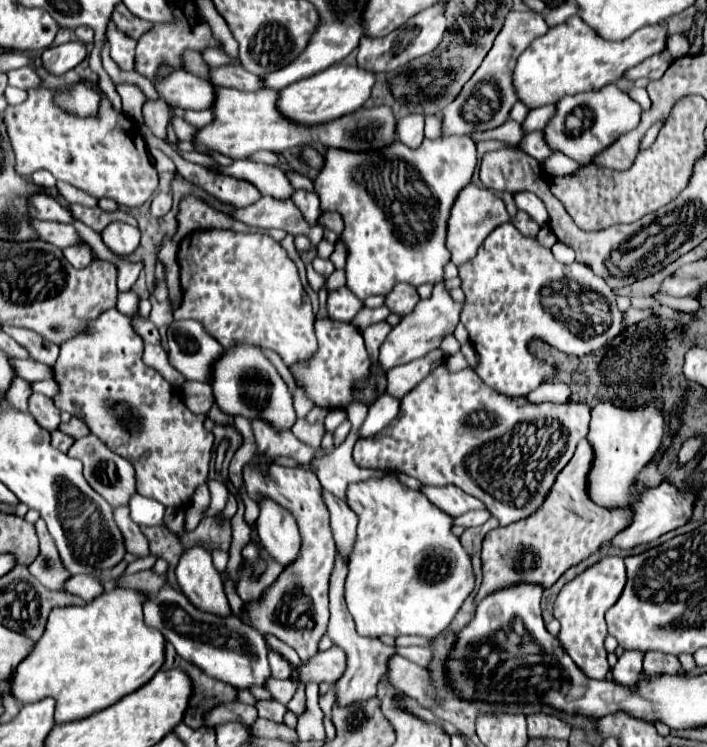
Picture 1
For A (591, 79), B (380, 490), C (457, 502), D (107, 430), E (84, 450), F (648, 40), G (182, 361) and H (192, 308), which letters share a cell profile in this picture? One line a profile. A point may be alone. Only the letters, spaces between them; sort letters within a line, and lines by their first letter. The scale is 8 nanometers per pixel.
A F
B
C
D
E
G
H

